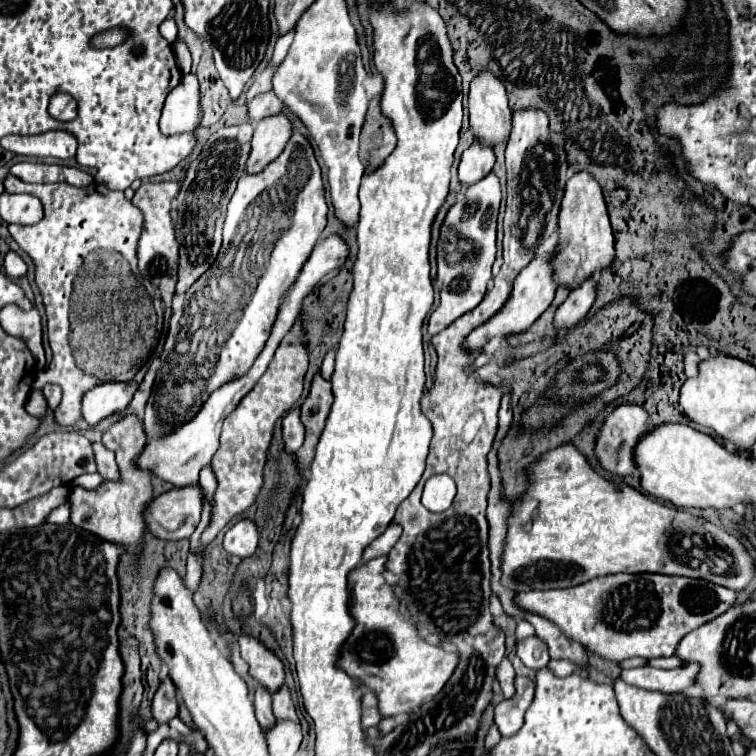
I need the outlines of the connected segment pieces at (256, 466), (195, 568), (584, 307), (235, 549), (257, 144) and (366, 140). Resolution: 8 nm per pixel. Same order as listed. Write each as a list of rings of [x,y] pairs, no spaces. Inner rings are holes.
[[[295,325],[287,333],[287,337],[279,343],[273,355],[273,361],[269,363],[269,369],[265,371],[261,381],[257,381],[257,385],[241,399],[235,411],[223,421],[221,447],[211,461],[219,487],[215,491],[215,509],[213,509],[211,523],[201,535],[201,541],[205,545],[213,541],[219,529],[223,529],[235,515],[249,509],[263,487],[263,467],[267,461],[267,449],[273,439],[275,423],[287,411],[291,411],[291,407],[299,401],[303,391],[303,377],[307,373],[309,361],[307,361],[307,349],[301,335],[303,335],[301,325]]]
[[[189,553],[189,561],[187,561],[187,575],[185,575],[185,587],[195,593],[199,587],[199,579],[201,579],[201,569],[199,569],[199,561],[193,553]]]
[[[589,277],[581,285],[577,285],[565,303],[555,313],[555,329],[561,333],[573,325],[577,325],[591,309],[597,295],[597,279]]]
[[[241,519],[237,521],[227,533],[225,533],[225,541],[223,547],[227,553],[237,555],[237,557],[251,557],[257,549],[257,541],[259,541],[259,531],[255,521],[249,519]]]
[[[283,111],[257,121],[251,141],[253,149],[247,161],[247,173],[253,175],[267,167],[285,149],[289,135],[293,135],[293,125]]]
[[[381,95],[373,97],[369,101],[369,111],[365,117],[365,125],[361,131],[361,161],[367,169],[377,169],[385,157],[395,149],[397,137],[393,133],[393,127],[389,125],[389,119],[381,113],[379,107]]]

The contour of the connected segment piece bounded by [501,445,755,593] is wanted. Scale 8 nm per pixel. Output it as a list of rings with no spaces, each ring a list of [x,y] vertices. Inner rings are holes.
[[[565,445],[559,449],[553,449],[549,453],[545,453],[539,463],[535,463],[531,467],[531,485],[527,495],[523,497],[521,503],[517,503],[513,507],[513,513],[509,515],[509,531],[507,531],[507,543],[505,543],[505,553],[503,553],[503,577],[501,583],[517,593],[521,591],[529,591],[529,589],[557,589],[557,587],[573,587],[573,585],[581,585],[585,581],[591,581],[593,577],[603,577],[603,575],[613,575],[613,573],[663,573],[663,575],[681,575],[681,577],[693,577],[693,579],[705,579],[711,581],[715,585],[733,589],[733,591],[743,591],[751,579],[755,577],[755,561],[753,557],[747,553],[745,545],[733,537],[731,533],[727,533],[725,529],[713,525],[711,521],[705,521],[703,517],[693,517],[691,513],[677,509],[677,507],[669,507],[669,505],[661,505],[659,501],[643,495],[641,491],[625,485],[625,487],[617,487],[613,481],[605,479],[603,475],[599,475],[589,463],[587,457],[577,451],[577,447],[573,445]]]

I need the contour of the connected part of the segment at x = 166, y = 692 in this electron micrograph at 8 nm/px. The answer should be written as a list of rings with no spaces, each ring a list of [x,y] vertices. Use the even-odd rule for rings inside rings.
[[[167,677],[165,681],[159,683],[159,689],[153,697],[153,719],[157,719],[157,723],[167,723],[173,717],[177,717],[177,687],[173,685],[173,681]]]

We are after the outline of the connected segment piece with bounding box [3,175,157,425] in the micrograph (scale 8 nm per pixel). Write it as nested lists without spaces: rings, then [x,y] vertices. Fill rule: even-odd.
[[[7,175],[3,185],[7,193],[29,193],[43,201],[43,221],[37,225],[9,225],[9,233],[35,261],[35,283],[47,309],[49,345],[53,349],[51,365],[37,372],[32,388],[42,390],[46,381],[61,385],[63,399],[59,409],[55,409],[55,419],[59,425],[75,425],[81,419],[81,397],[89,389],[109,381],[131,381],[155,349],[157,315],[137,269],[137,241],[143,229],[143,213],[121,191],[111,191],[97,181],[87,187],[73,187],[69,183],[35,185]]]

